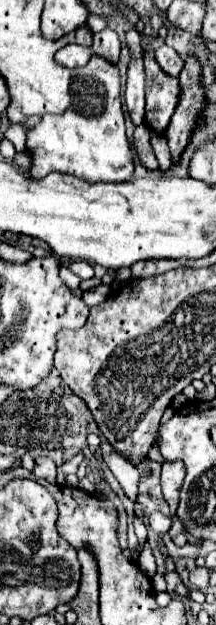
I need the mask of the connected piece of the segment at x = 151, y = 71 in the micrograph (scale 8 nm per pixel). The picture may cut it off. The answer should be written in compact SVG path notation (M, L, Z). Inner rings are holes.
M149 52L145 56L145 96L147 96L147 112L145 122L149 122L151 128L165 132L167 122L171 120L171 114L177 106L177 94L179 94L179 80L167 76L159 64L155 62L155 54Z

